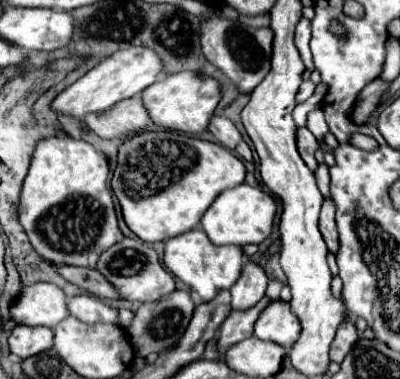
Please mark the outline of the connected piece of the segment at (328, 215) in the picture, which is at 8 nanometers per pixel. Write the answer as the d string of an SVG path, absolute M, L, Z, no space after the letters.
M329 197L323 199L323 205L321 205L321 215L319 215L319 229L321 229L321 235L327 243L327 249L331 253L337 251L339 247L339 241L337 241L337 227L335 227L335 205Z

